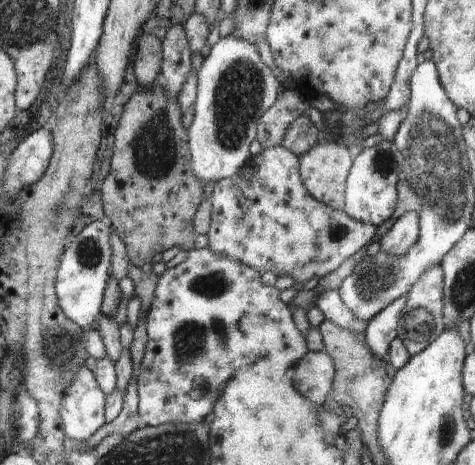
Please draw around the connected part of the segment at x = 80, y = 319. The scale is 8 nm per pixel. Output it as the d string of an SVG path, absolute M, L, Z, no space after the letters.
M106 220L88 224L72 239L59 262L55 282L56 296L64 314L77 324L82 331L91 330L95 319L102 316L103 300L111 279L112 229Z

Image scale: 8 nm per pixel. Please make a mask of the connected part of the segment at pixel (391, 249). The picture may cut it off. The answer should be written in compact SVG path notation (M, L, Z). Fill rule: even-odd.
M408 211L402 214L379 241L381 250L394 256L404 256L418 242L420 229L418 213Z

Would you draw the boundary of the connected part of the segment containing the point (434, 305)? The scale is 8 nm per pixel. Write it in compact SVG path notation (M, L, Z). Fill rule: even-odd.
M436 264L414 282L406 296L407 302L398 322L397 337L403 341L410 357L424 351L446 328L443 320L443 282L441 264Z

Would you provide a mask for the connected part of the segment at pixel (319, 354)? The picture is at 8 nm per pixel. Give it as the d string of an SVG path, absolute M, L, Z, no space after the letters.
M322 349L308 352L296 365L295 384L310 400L323 404L331 395L335 365Z

